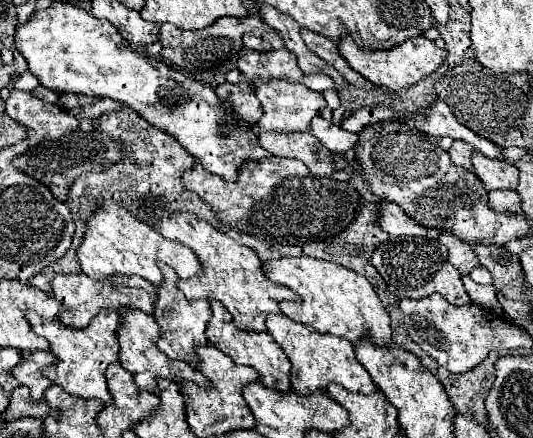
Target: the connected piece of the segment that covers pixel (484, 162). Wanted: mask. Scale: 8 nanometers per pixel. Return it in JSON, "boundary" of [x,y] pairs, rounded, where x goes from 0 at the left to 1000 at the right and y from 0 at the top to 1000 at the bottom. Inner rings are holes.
{"boundary":[[[887,345],[884,354],[884,372],[887,372],[887,395],[906,413],[914,436],[970,427],[970,381],[962,372],[921,363],[895,345]]]}

